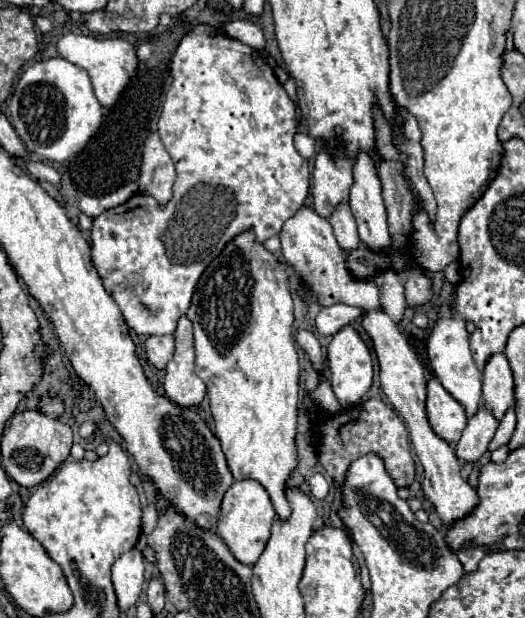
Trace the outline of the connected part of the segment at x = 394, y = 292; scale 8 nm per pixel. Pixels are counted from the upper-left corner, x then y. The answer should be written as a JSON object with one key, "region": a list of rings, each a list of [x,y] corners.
{"region":[[[386,270],[386,272],[380,272],[374,282],[382,288],[380,302],[382,302],[384,310],[386,310],[386,314],[388,314],[394,322],[400,322],[402,316],[404,316],[404,308],[406,308],[402,278],[400,278],[396,272]]]}

